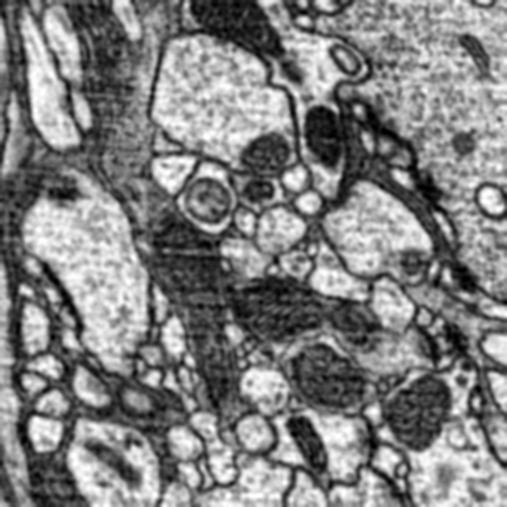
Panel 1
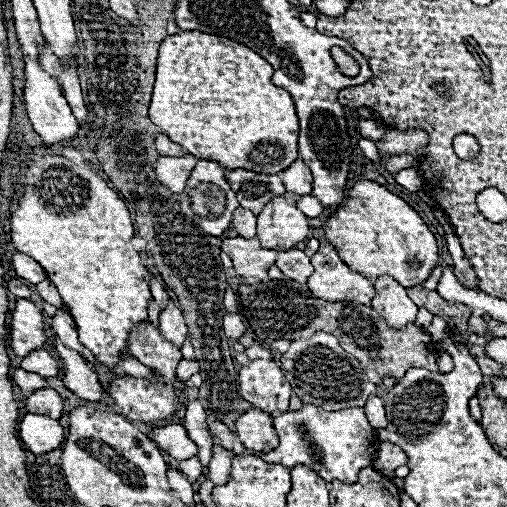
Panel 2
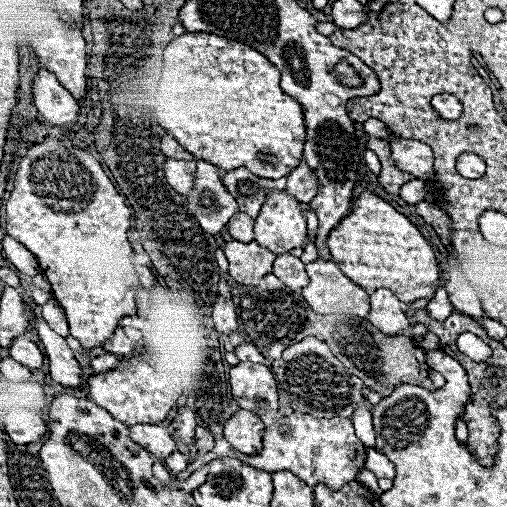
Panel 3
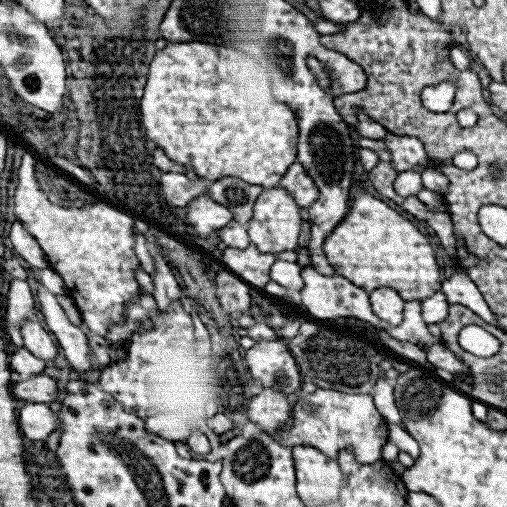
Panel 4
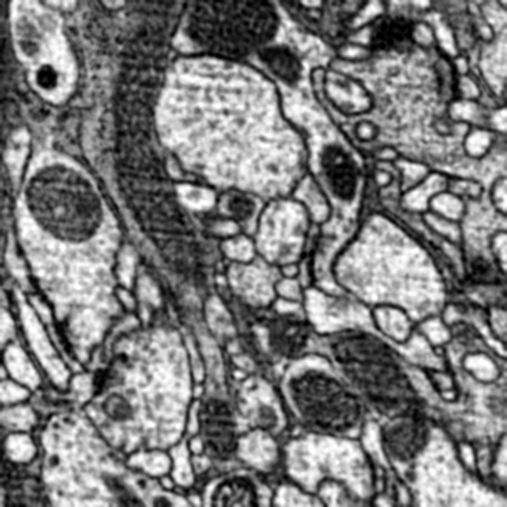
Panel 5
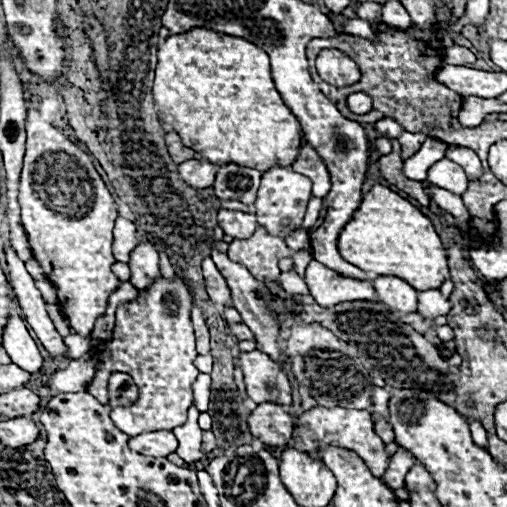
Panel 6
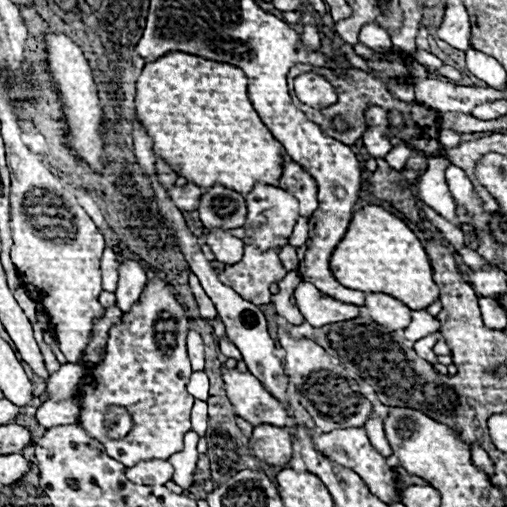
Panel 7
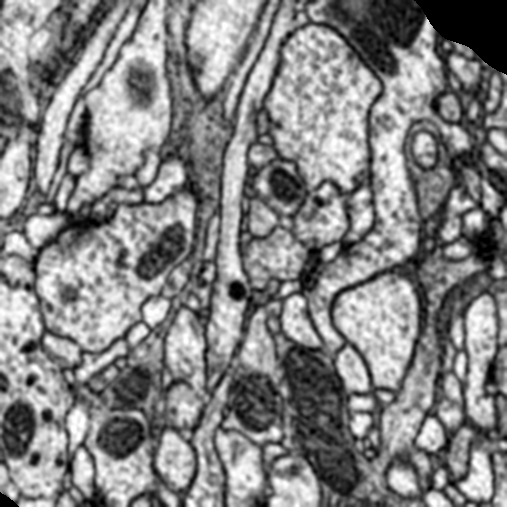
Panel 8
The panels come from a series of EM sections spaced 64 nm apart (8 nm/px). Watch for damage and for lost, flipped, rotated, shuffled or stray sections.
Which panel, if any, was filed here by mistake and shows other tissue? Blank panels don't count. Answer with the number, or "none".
none

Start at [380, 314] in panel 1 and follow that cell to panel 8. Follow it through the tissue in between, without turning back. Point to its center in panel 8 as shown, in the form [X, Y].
[348, 363]

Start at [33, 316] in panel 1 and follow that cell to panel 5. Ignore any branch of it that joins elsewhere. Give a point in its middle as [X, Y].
[3, 329]

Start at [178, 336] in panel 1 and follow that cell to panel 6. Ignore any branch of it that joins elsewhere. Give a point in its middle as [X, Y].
[144, 260]

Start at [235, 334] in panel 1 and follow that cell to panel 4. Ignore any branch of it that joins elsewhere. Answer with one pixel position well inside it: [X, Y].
[232, 295]

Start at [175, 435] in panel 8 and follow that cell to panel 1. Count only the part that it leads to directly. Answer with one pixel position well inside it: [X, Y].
[307, 506]

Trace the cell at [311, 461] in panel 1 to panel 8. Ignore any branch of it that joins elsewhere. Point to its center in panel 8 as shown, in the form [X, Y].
[246, 482]

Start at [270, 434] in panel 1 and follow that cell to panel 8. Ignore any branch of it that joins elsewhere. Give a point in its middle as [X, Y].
[184, 407]

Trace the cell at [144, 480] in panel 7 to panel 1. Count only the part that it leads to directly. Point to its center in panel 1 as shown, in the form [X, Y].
[182, 442]

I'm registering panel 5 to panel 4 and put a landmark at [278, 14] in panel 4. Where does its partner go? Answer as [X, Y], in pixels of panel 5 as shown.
[290, 33]

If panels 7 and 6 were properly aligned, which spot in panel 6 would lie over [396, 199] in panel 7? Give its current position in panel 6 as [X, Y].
[410, 182]

